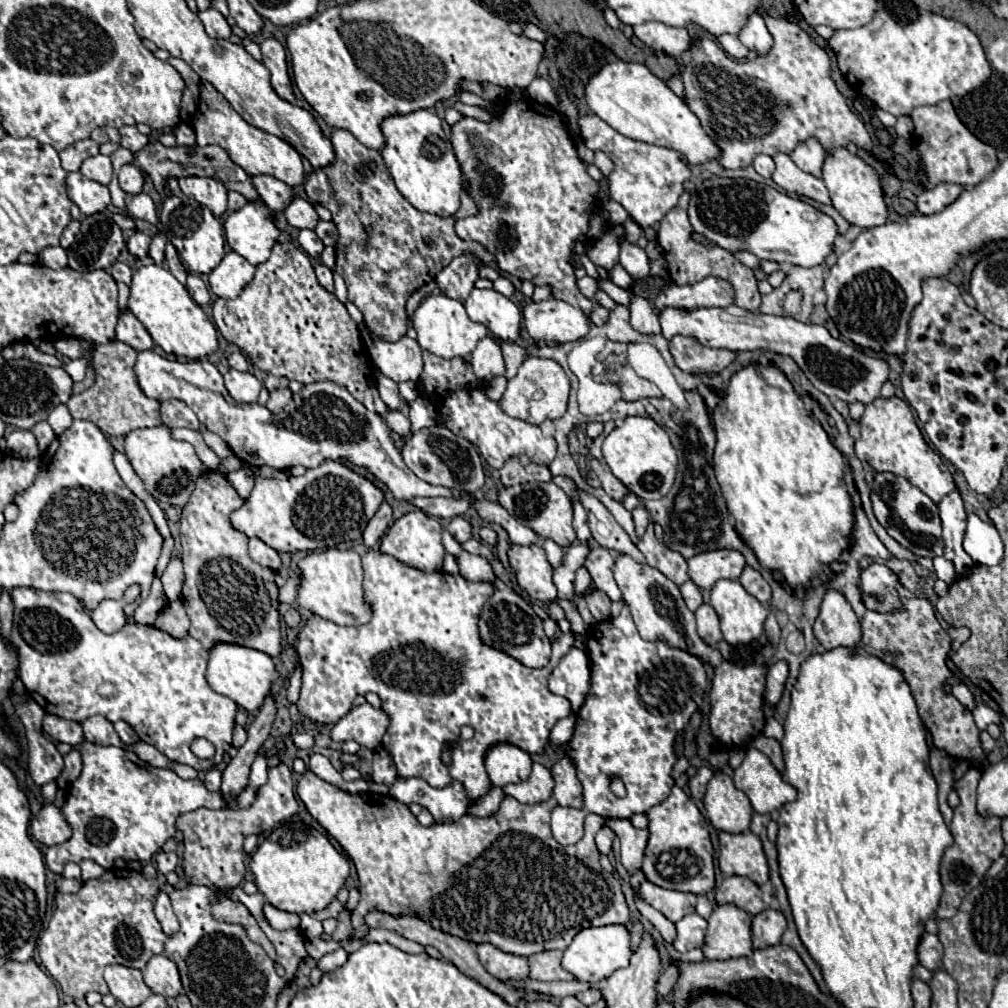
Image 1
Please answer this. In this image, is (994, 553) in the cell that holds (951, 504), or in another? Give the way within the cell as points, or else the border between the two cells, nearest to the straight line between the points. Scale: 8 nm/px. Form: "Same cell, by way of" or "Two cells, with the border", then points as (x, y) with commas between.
Two cells, with the border (968, 515), (968, 524), (964, 535), (963, 548), (965, 549), (965, 552), (967, 552), (967, 554), (969, 554), (969, 556), (973, 559), (974, 565)

